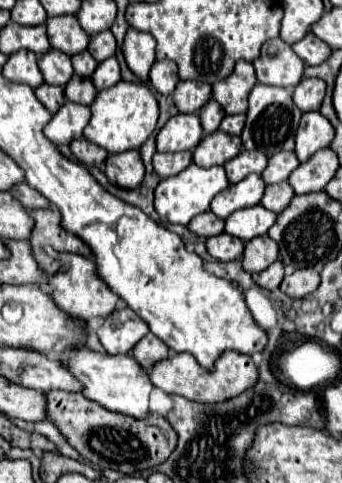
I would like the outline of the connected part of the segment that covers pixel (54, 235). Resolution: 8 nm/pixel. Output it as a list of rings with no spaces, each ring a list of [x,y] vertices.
[[[54,205],[44,209],[34,209],[30,211],[30,217],[34,219],[34,231],[30,235],[32,257],[36,259],[38,267],[42,267],[42,271],[46,271],[48,275],[58,271],[58,263],[42,251],[44,245],[52,245],[56,251],[78,253],[84,257],[90,255],[90,249],[86,249],[86,243],[82,243],[78,237],[74,237],[72,233],[66,233],[60,227],[58,209],[54,209]]]

